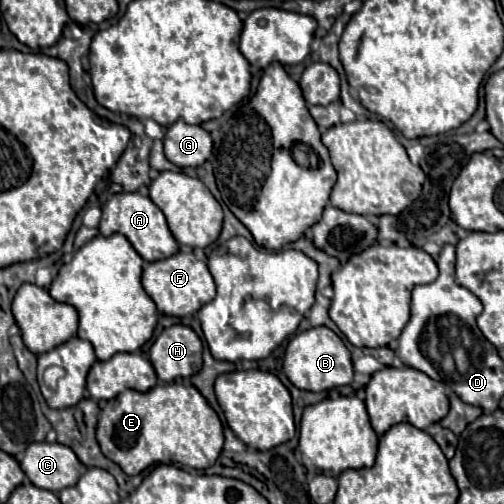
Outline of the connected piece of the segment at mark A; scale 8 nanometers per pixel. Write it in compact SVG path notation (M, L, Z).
M118 193L106 205L102 205L100 233L102 235L112 235L112 233L124 235L144 261L168 259L170 255L178 251L178 243L168 229L164 213L152 203L150 197L144 197L140 193Z

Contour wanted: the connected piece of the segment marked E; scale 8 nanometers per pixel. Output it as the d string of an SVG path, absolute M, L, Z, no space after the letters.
M160 383L148 393L126 389L100 411L98 443L102 453L118 463L126 475L138 475L156 463L180 463L192 469L212 467L222 451L222 423L196 387Z

